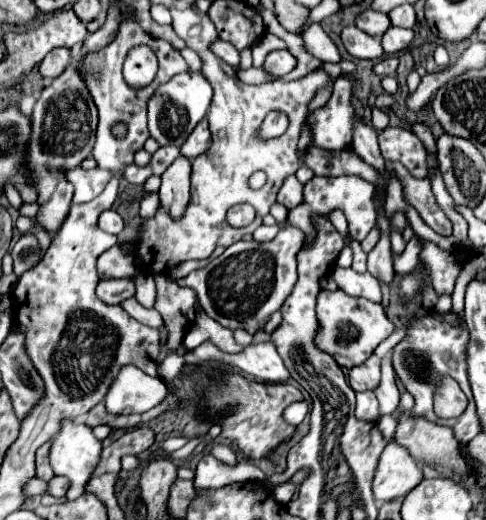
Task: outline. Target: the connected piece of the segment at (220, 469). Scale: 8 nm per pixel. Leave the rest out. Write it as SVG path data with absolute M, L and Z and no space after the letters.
M212 454L202 456L194 476L194 488L220 488L224 484L240 482L240 480L264 480L264 472L258 466L228 466L216 460Z

